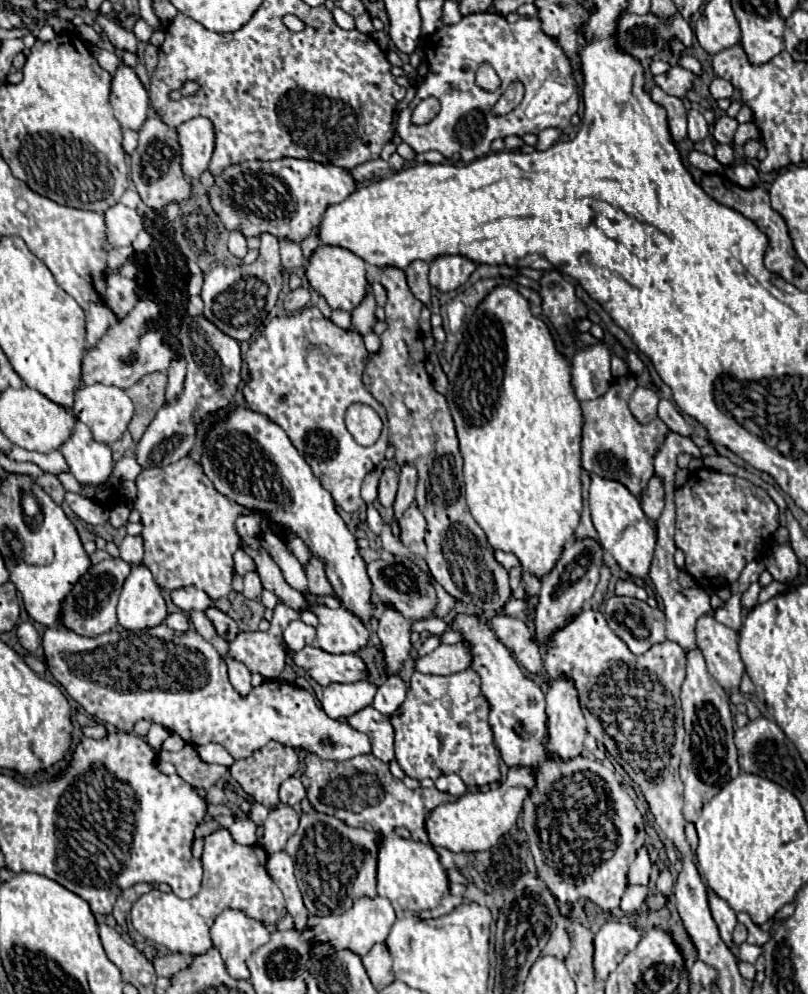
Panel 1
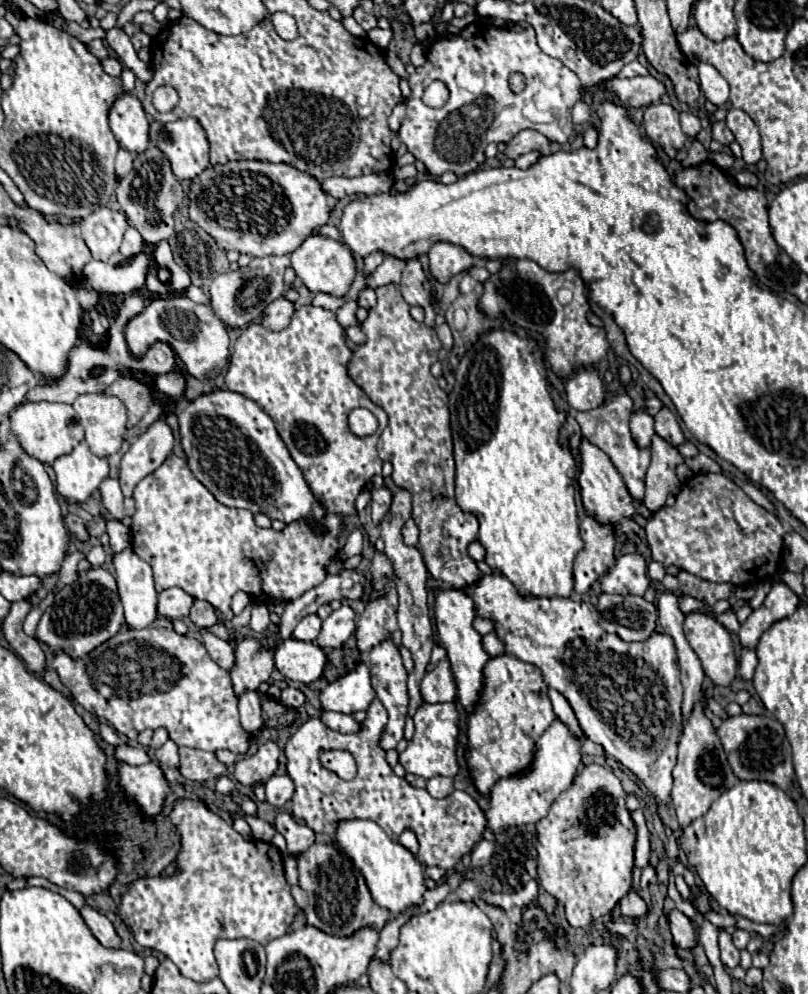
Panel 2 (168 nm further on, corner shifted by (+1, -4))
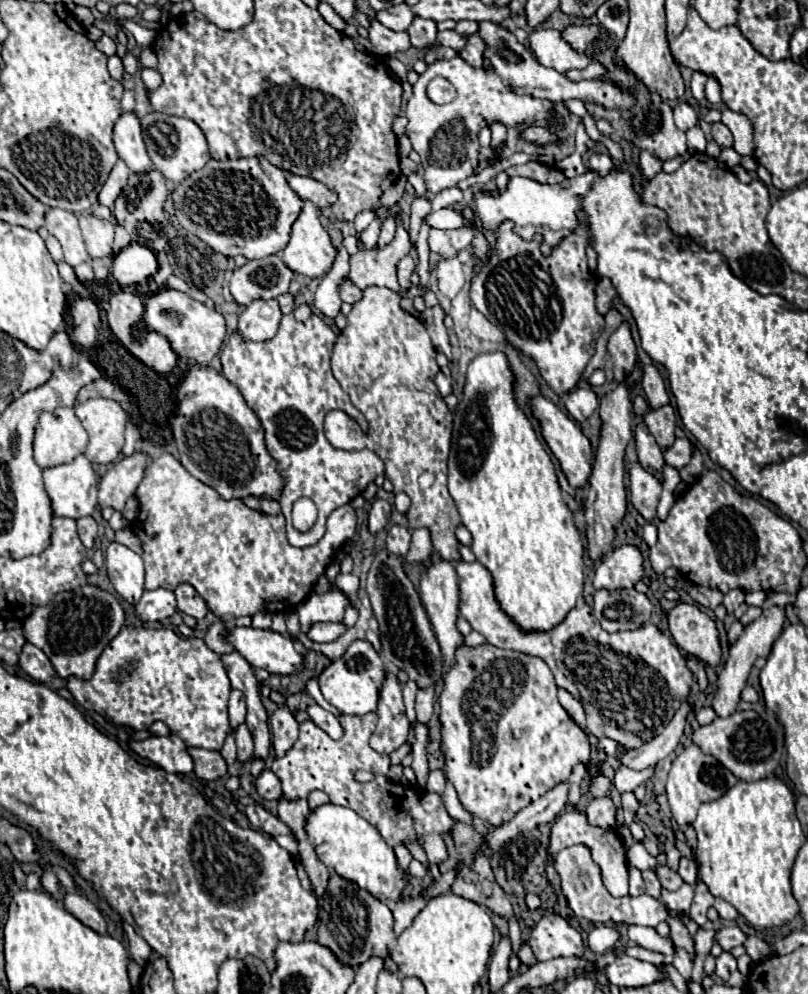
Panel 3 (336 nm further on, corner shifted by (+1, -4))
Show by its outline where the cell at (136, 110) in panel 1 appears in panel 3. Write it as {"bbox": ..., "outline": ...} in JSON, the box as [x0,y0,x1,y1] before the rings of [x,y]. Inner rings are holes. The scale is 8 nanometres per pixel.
{"bbox":[114,112,154,174],"outline":[[[134,112],[122,114],[120,120],[114,126],[114,146],[120,156],[120,160],[126,162],[130,172],[134,174],[146,174],[154,168],[152,160],[148,158],[148,152],[144,148],[142,132],[140,132],[140,120]]]}

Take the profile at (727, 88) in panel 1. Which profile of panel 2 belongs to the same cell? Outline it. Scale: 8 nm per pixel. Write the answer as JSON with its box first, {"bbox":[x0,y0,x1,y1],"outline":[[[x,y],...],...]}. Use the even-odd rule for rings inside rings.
{"bbox":[700,64,730,106],"outline":[[[700,64],[700,88],[706,94],[706,98],[716,104],[716,106],[724,106],[730,98],[730,86],[728,82],[718,74],[718,70],[710,64]]]}

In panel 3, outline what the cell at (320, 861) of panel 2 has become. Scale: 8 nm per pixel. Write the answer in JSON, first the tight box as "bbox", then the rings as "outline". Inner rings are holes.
{"bbox":[318,876,398,974],"outline":[[[332,876],[328,890],[324,898],[320,900],[320,918],[318,918],[318,942],[332,950],[332,954],[344,964],[344,966],[360,966],[368,958],[378,956],[384,960],[384,970],[398,974],[398,966],[390,958],[390,952],[396,946],[396,934],[394,934],[394,916],[390,908],[376,900],[370,892],[364,892],[356,888],[350,880],[344,880],[340,876]]]}

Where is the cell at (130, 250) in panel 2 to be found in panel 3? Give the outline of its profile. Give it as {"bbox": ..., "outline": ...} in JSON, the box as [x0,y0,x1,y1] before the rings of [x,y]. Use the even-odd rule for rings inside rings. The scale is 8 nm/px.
{"bbox":[114,224,130,252],"outline":[[[116,224],[116,236],[114,236],[114,252],[124,250],[130,244],[130,236],[128,232],[124,232],[124,228],[120,228],[120,224]]]}

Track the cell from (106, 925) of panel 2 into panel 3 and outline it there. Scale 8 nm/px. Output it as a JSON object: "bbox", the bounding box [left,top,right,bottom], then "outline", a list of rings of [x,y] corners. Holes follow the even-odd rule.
{"bbox":[64,892,106,934],"outline":[[[68,892],[64,896],[64,908],[76,916],[82,924],[86,924],[88,928],[96,930],[98,934],[106,934],[106,920],[100,914],[100,910],[82,894],[78,892]]]}

